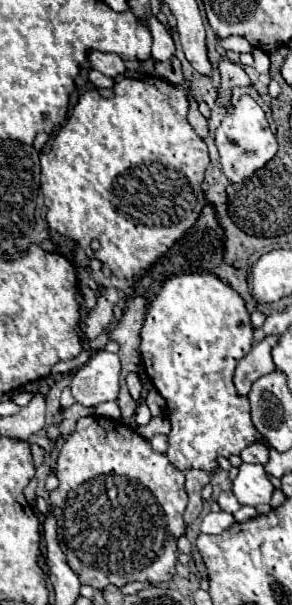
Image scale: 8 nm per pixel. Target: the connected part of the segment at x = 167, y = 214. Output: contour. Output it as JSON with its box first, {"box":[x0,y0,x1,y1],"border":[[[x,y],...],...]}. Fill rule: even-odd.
{"box":[40,77,210,279],"border":[[[146,77],[146,79],[122,79],[114,85],[114,97],[106,99],[98,93],[98,89],[90,89],[86,91],[76,107],[72,109],[66,125],[56,133],[56,137],[52,139],[52,145],[48,149],[48,153],[42,153],[40,155],[40,163],[42,163],[42,179],[40,179],[40,189],[44,193],[44,203],[48,207],[48,225],[52,229],[56,229],[60,235],[66,235],[70,239],[74,239],[84,251],[86,255],[92,259],[96,257],[98,261],[102,261],[104,265],[110,267],[110,271],[116,275],[116,277],[122,277],[122,279],[130,279],[130,277],[136,277],[142,269],[150,267],[154,261],[158,261],[196,221],[198,217],[202,215],[202,209],[206,205],[206,199],[204,199],[204,191],[202,191],[202,181],[204,181],[204,171],[210,163],[208,159],[208,149],[206,149],[206,143],[194,133],[194,129],[188,125],[186,121],[186,113],[188,113],[188,85],[172,85],[160,77]],[[90,241],[98,241],[100,243],[100,249],[92,249],[90,247]]]}

